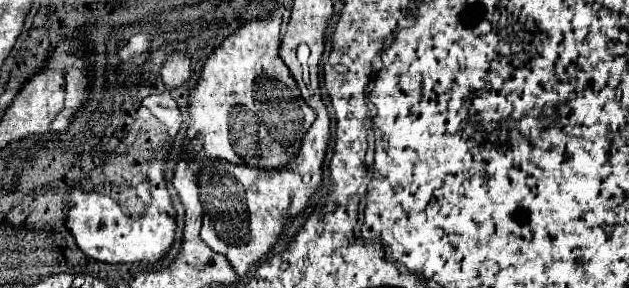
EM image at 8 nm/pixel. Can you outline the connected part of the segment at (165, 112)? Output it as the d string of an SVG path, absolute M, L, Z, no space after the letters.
M163 91L163 93L155 93L155 95L149 95L143 99L143 105L159 119L167 125L169 129L169 135L171 137L177 137L179 129L181 129L181 111L175 103L175 99L169 95L169 91Z

